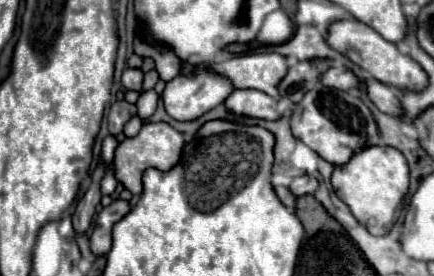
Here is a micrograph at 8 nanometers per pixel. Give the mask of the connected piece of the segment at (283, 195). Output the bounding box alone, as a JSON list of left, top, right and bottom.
[275,187,295,211]

